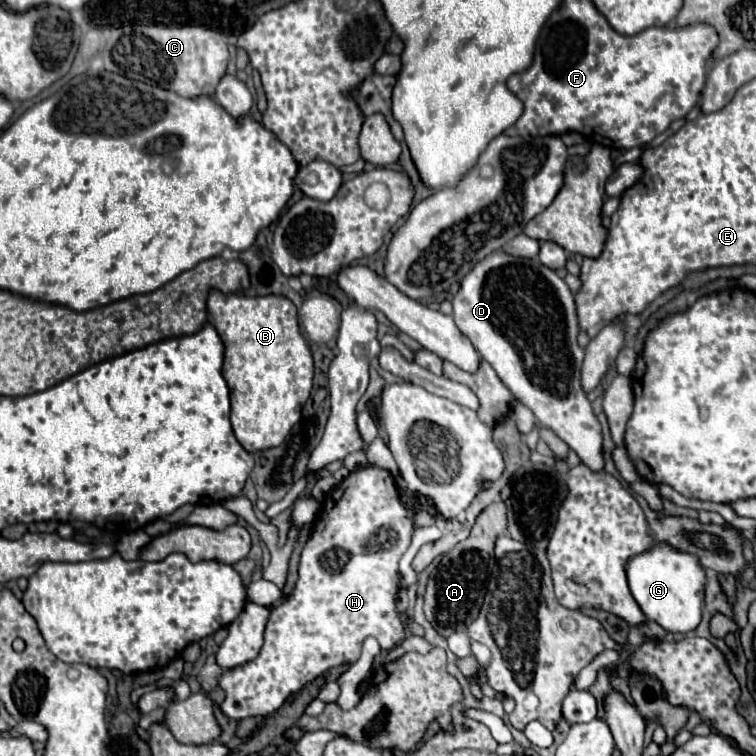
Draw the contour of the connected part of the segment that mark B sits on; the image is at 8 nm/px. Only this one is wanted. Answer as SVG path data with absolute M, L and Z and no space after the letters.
M210 291L208 313L226 347L222 375L230 389L230 405L232 405L230 421L238 443L250 453L280 447L290 429L300 421L302 407L310 397L312 379L314 379L312 353L308 349L306 339L300 333L294 303L280 295L244 297L236 293L226 295L220 291Z

